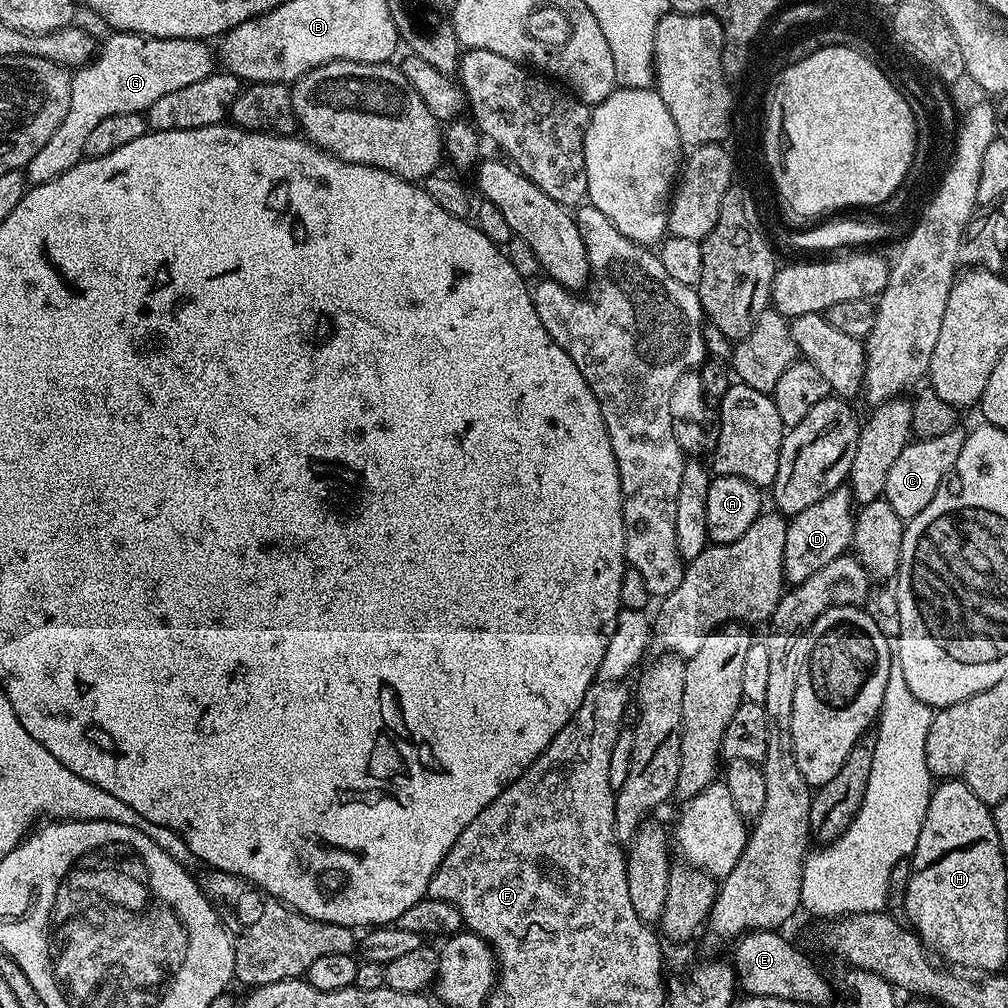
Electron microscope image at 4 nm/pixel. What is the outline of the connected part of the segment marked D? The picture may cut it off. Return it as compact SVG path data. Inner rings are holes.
M841 486L822 502L814 502L806 510L788 520L786 530L786 550L784 551L784 578L789 585L801 584L814 574L814 570L822 570L826 562L834 562L834 558L845 555L852 548L852 535L856 517L852 493L847 487Z

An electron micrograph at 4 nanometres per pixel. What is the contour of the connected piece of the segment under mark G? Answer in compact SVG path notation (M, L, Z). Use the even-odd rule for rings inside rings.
M117 32L111 33L105 44L99 45L98 51L93 55L87 64L75 69L72 72L72 89L70 90L70 110L66 114L66 118L62 118L62 126L58 126L58 130L54 130L54 135L50 138L50 142L46 142L46 146L42 146L42 150L38 150L38 154L34 154L34 158L28 164L26 176L32 184L41 184L47 180L58 178L58 174L62 174L66 170L70 170L74 165L82 159L85 159L84 147L86 146L86 138L92 131L94 126L98 126L98 122L102 122L102 118L110 118L110 114L130 114L138 112L147 113L150 106L154 106L154 102L158 102L158 98L162 98L162 94L171 94L173 90L182 90L182 86L190 86L190 82L202 82L202 78L211 76L218 68L218 56L214 51L211 43L202 40L187 40L186 38L158 38L157 36L141 36L139 32Z

